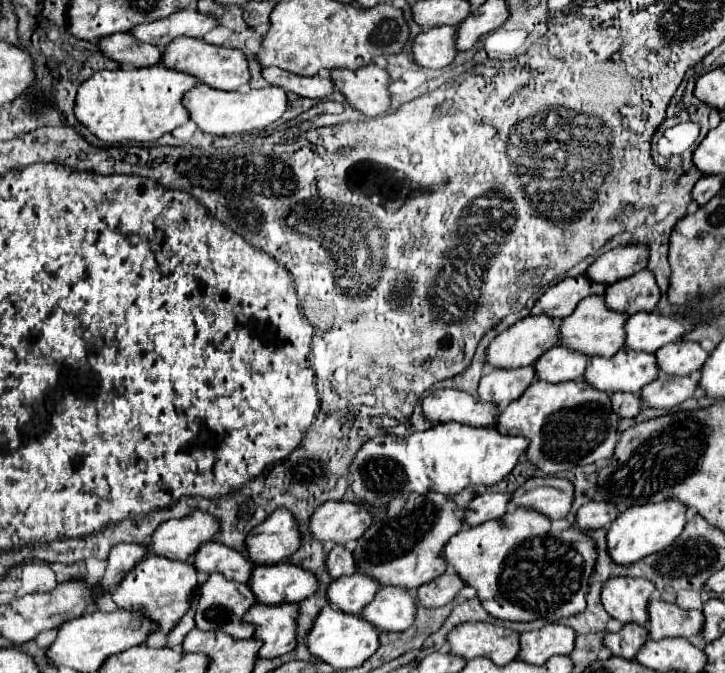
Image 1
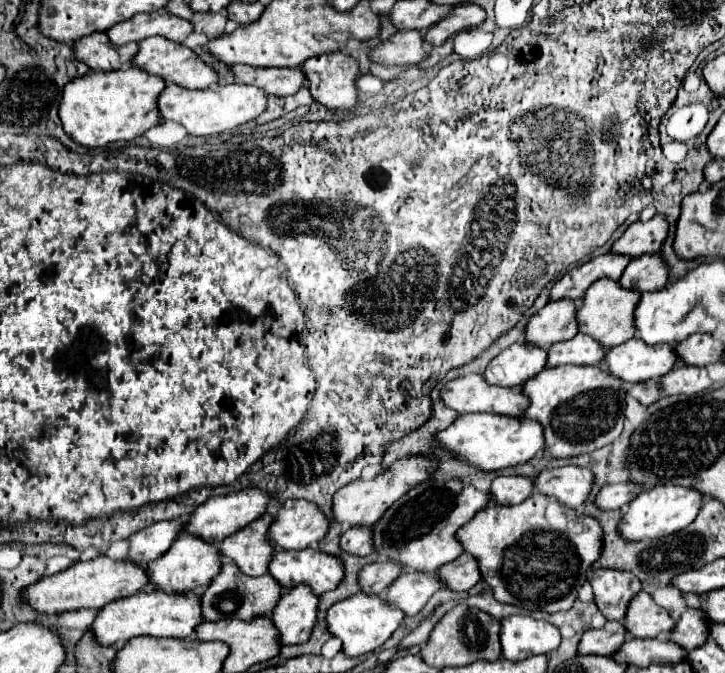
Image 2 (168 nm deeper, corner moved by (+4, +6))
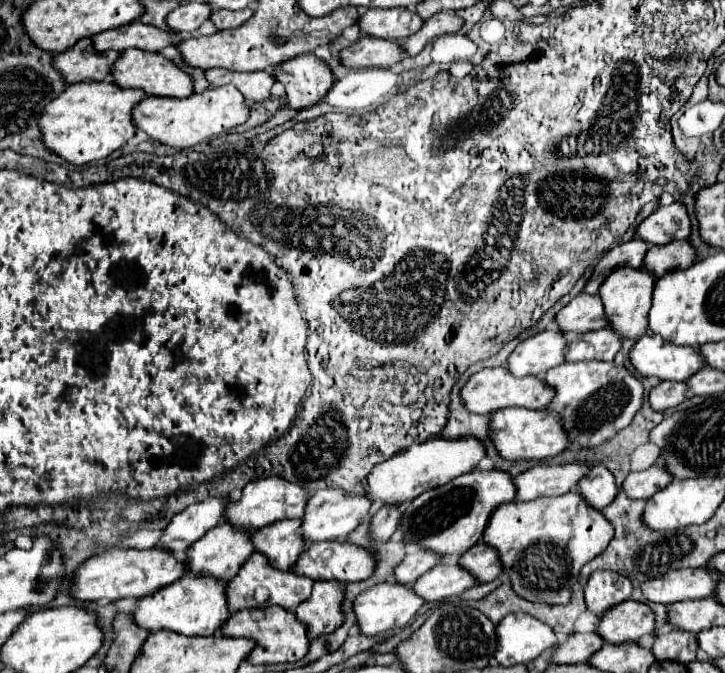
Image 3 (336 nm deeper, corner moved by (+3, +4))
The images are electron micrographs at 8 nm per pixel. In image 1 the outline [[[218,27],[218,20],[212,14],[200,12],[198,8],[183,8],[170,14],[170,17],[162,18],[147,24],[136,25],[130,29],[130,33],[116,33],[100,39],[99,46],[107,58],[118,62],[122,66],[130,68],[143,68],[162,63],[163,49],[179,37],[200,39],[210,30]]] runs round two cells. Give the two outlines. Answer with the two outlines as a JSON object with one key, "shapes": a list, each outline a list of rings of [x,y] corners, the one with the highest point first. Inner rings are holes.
{"shapes":[[[[193,7],[178,10],[162,20],[136,25],[130,29],[130,35],[140,42],[164,49],[174,38],[200,39],[217,27],[218,20],[212,14],[200,12],[198,8]]],[[[128,32],[100,39],[99,46],[107,58],[130,68],[143,68],[162,63],[163,49],[138,41]]]]}

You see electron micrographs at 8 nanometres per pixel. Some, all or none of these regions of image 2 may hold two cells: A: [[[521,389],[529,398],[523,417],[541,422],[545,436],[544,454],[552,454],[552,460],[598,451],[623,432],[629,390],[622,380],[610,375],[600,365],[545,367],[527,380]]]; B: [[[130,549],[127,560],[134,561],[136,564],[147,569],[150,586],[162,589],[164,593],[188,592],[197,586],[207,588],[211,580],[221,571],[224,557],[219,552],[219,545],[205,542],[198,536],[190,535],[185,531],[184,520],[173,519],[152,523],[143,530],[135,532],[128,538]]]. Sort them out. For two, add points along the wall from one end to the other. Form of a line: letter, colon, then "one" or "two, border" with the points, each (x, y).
A: one
B: two, border (184, 531), (171, 543), (171, 546), (164, 553), (152, 559), (146, 567)

